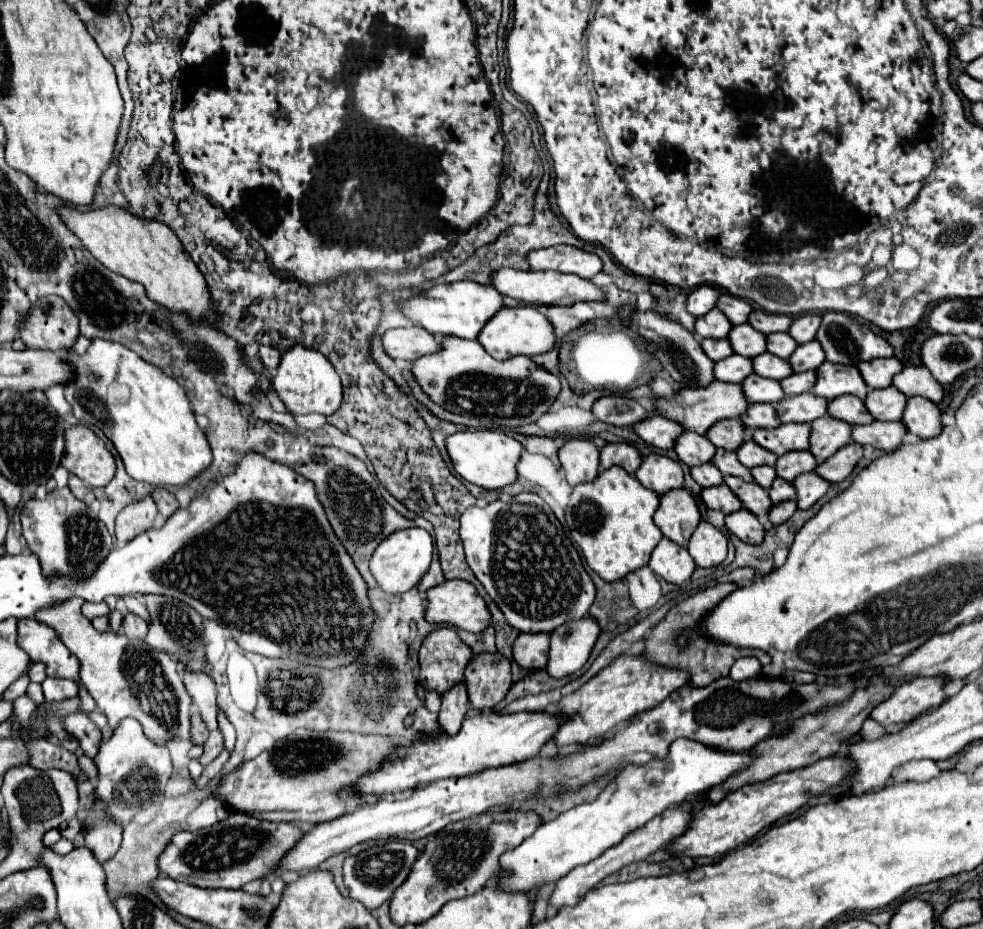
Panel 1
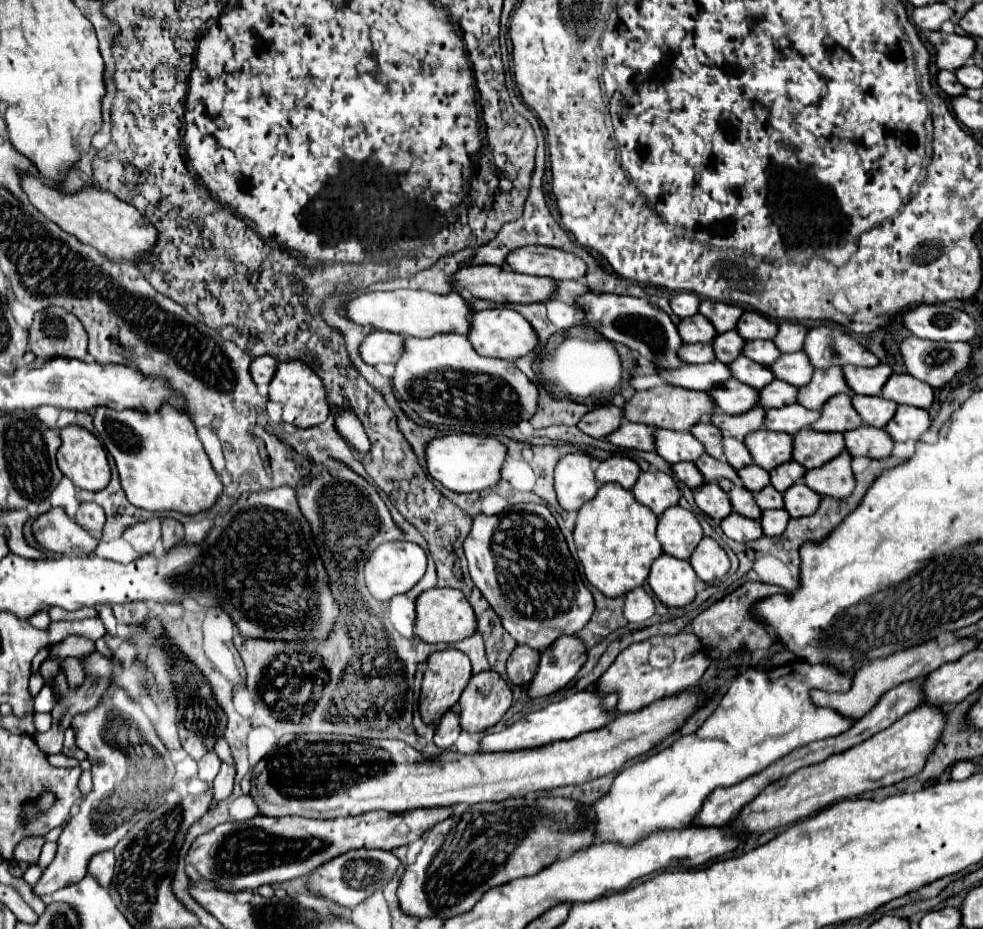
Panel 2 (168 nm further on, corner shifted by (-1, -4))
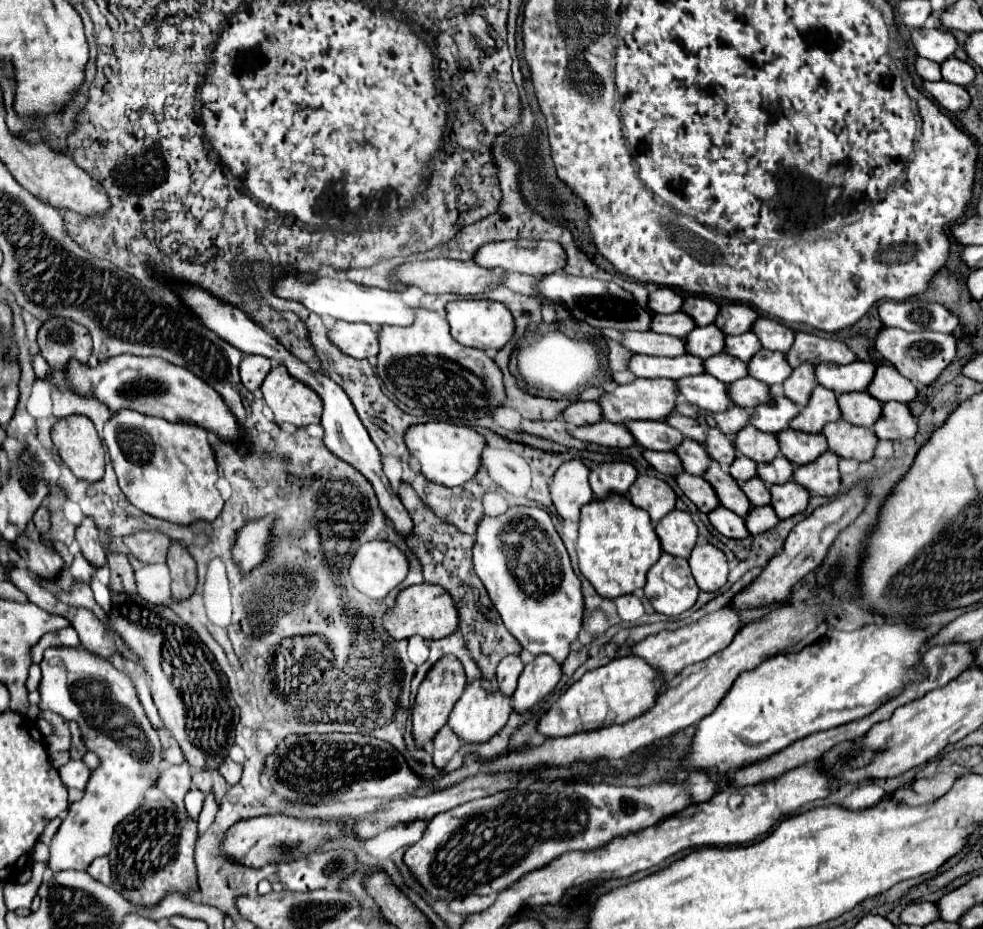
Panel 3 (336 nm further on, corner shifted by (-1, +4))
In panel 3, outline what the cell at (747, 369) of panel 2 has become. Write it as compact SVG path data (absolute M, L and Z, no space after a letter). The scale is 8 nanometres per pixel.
M724 352L706 358L704 360L704 372L714 376L716 380L720 380L724 384L732 384L732 382L736 382L748 374L748 372L744 372L742 360L736 360L734 356L728 356Z

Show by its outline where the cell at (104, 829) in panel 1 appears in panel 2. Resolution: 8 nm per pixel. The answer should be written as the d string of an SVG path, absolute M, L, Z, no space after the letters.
M114 850L94 854L88 862L88 872L92 872L92 876L100 880L100 884L108 886L114 876Z

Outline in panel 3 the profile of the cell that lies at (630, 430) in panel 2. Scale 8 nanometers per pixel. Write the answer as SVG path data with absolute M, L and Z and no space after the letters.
M600 420L592 426L580 426L580 428L568 428L568 434L580 442L600 444L606 448L628 448L634 444L632 436L624 432L624 426L620 424L608 424L606 420Z

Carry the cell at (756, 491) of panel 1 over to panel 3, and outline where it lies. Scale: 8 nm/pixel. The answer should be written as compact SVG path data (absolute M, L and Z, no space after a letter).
M712 464L708 466L708 470L702 474L704 480L710 482L710 486L714 488L720 504L728 510L732 510L734 514L738 516L746 516L748 510L750 510L750 504L748 504L748 498L740 492L740 486L736 480L732 480L728 476L726 470L720 468L720 464Z

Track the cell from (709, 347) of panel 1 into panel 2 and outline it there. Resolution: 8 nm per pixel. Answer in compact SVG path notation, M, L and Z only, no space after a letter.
M686 344L686 348L680 348L680 356L684 356L688 364L704 364L716 360L712 344Z

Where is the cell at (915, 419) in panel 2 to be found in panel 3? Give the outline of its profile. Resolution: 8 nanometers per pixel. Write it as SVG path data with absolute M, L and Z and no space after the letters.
M888 402L888 404L882 404L882 414L874 422L872 430L882 440L912 438L916 434L916 420L910 414L906 404Z

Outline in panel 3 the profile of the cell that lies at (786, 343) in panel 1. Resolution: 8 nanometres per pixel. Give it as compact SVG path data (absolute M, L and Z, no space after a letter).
M746 332L744 336L726 336L724 340L724 352L742 362L748 362L756 350L760 350L760 342L752 336L752 332Z

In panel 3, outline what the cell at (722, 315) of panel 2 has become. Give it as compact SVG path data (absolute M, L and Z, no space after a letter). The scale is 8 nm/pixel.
M684 296L684 304L680 310L688 314L696 326L708 326L716 316L718 304L704 296Z

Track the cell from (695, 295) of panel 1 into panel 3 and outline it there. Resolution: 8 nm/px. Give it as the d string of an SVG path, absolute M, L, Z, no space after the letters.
M658 288L648 296L648 310L654 314L672 314L678 312L682 296L674 288Z

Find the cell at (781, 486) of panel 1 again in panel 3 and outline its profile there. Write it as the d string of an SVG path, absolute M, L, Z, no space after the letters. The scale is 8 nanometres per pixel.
M756 476L752 480L740 482L740 488L746 494L746 498L750 500L750 506L766 506L768 504L768 488Z

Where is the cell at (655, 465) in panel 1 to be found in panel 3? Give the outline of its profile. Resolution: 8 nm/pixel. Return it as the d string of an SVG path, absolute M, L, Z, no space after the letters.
M638 476L632 484L628 498L634 506L644 508L650 514L652 524L658 524L670 510L674 510L674 490L656 476Z

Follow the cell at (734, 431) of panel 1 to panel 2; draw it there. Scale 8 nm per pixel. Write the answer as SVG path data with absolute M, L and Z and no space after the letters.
M702 420L702 424L692 426L692 436L696 436L704 448L706 454L710 454L712 458L720 460L724 456L724 446L722 446L722 430L716 428L712 422Z

